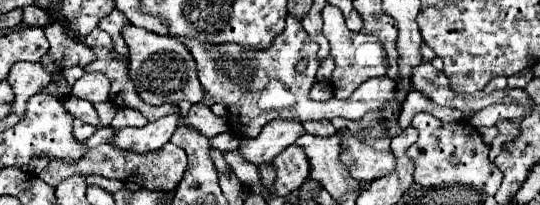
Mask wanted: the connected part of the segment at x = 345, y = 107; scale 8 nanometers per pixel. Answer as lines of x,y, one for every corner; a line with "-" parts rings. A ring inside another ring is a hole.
288,16
284,32
272,40
272,46
260,52
242,48
238,44
208,46
186,38
182,42
188,46
198,66
198,78
204,88
202,104
206,106
212,106
216,102
224,104
228,108
230,130
236,136
258,136
264,124
276,118
304,122
304,120
324,120
324,118
330,120
334,116
342,116
346,120
360,120
364,118
364,114
384,108
386,104
392,104
398,90
394,80
382,76
382,78
366,80
346,100
338,100
338,98
330,98
324,102
310,100
310,88
316,82
316,70
318,70
318,60
316,60
318,44
310,40
302,24
292,16
-
302,60
306,62
306,70
298,72
296,64

